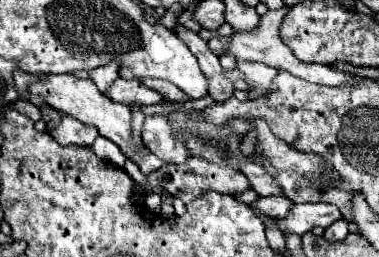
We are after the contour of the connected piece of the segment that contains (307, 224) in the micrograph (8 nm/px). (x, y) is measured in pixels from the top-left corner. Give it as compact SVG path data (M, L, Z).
M305 203L305 205L293 205L293 211L285 219L277 219L277 225L283 233L303 235L303 233L311 231L315 225L329 227L337 219L341 219L341 211L335 205Z

